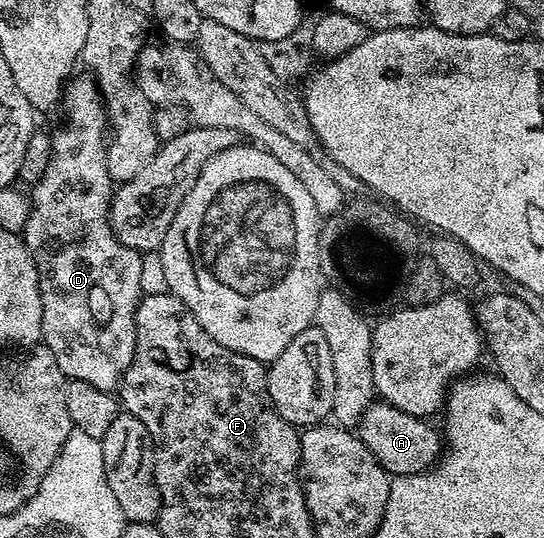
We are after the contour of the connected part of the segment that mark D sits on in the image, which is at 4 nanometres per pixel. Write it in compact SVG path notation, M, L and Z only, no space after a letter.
M71 78L65 85L66 128L54 139L54 168L32 190L32 206L24 242L36 265L42 294L41 342L56 357L67 380L88 381L96 389L113 392L134 356L134 314L142 298L142 255L128 249L110 228L112 180L106 168L108 124L102 91L93 78Z

